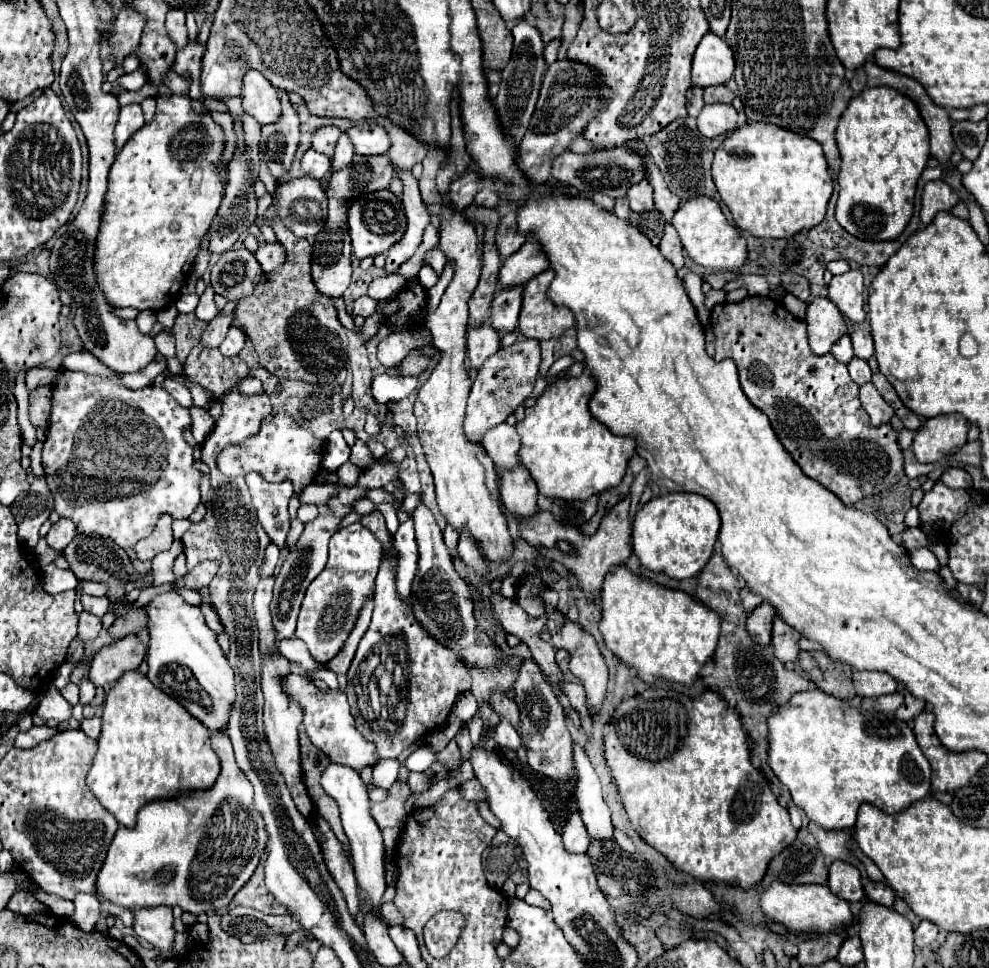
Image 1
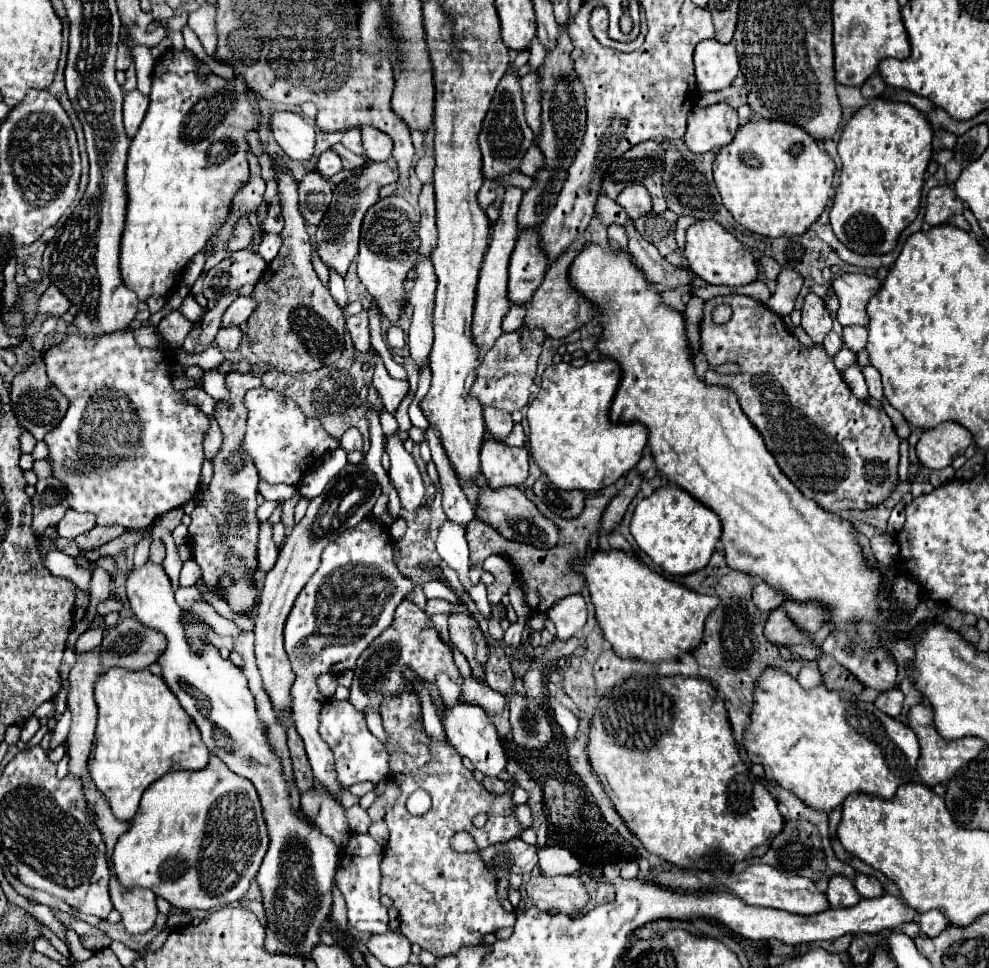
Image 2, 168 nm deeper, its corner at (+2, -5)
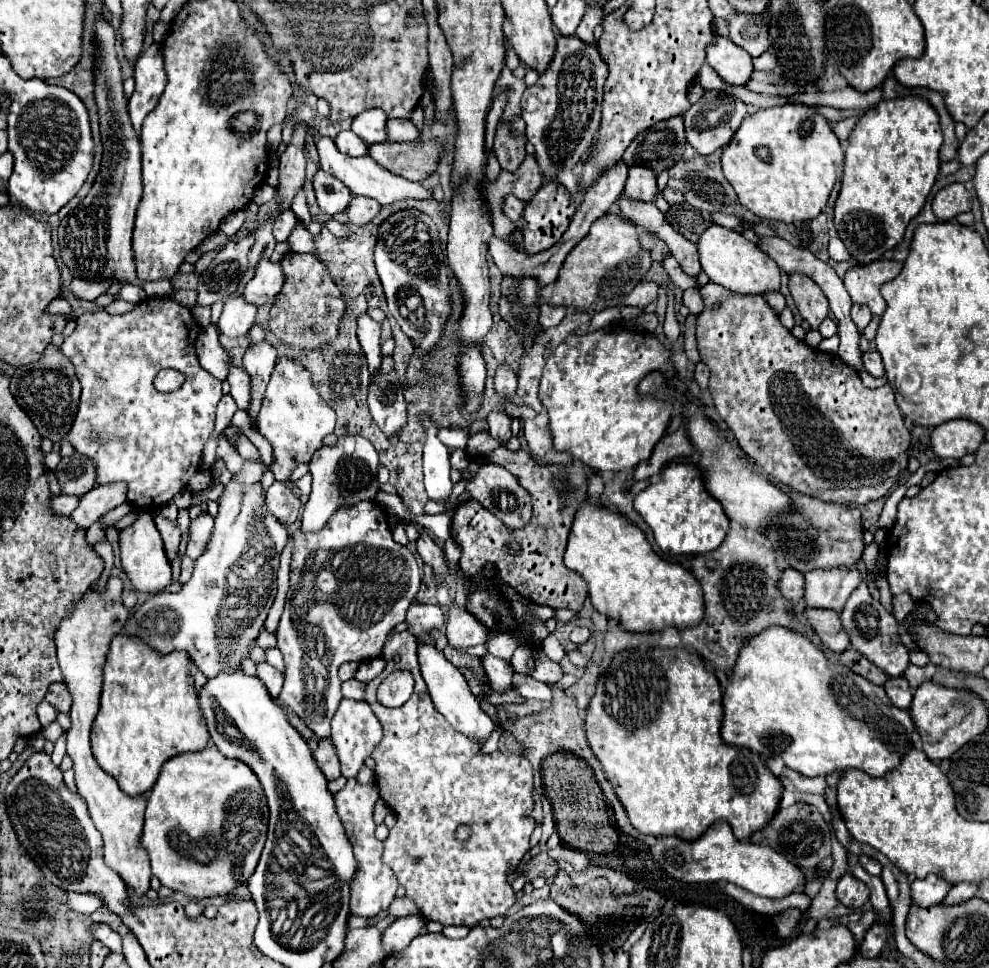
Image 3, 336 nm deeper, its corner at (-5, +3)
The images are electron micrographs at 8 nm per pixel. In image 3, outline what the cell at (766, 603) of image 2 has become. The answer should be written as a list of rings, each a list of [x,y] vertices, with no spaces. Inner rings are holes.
[[[784,569],[782,577],[778,581],[778,591],[788,601],[800,601],[802,599],[802,583],[804,583],[804,577],[800,571]]]

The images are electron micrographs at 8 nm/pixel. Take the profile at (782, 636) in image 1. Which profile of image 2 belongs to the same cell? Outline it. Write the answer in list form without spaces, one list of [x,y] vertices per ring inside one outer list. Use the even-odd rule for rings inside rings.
[[[787,599],[783,603],[789,617],[803,627],[817,643],[823,643],[823,639],[831,633],[831,623],[823,627],[823,619],[827,619],[827,611],[823,607],[815,607],[815,603],[795,603],[793,599]]]

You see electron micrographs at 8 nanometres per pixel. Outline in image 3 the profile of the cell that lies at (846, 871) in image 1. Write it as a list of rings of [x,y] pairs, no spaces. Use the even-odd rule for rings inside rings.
[[[844,873],[836,883],[836,899],[846,907],[862,907],[870,897],[866,883],[856,879],[852,873]]]

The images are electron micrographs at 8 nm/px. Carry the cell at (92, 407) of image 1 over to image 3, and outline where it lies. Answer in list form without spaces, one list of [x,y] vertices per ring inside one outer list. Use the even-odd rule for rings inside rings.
[[[148,297],[146,301],[138,303],[138,307],[130,313],[124,313],[124,315],[110,315],[106,313],[104,309],[100,309],[98,313],[84,313],[76,319],[78,327],[76,331],[64,339],[60,351],[70,359],[70,363],[76,367],[76,375],[78,375],[78,381],[82,385],[82,397],[80,397],[80,407],[78,407],[78,413],[76,413],[76,419],[68,431],[68,435],[64,437],[80,455],[92,459],[96,463],[96,485],[106,485],[106,483],[126,483],[128,491],[126,491],[126,497],[128,501],[136,507],[136,509],[142,509],[142,511],[158,511],[162,505],[170,503],[180,491],[186,489],[188,481],[194,477],[194,473],[198,471],[200,467],[200,461],[202,461],[202,451],[204,451],[204,445],[208,443],[210,435],[214,433],[214,411],[216,411],[216,405],[222,397],[222,383],[212,377],[208,371],[204,371],[198,363],[198,357],[196,357],[196,349],[194,349],[194,343],[196,343],[196,337],[200,333],[200,327],[198,323],[192,319],[192,313],[186,311],[184,307],[178,307],[178,303],[174,303],[170,297],[164,297],[164,299],[158,299],[158,297]],[[160,369],[176,369],[180,371],[186,381],[180,389],[172,391],[172,393],[158,393],[154,389],[154,377]]]

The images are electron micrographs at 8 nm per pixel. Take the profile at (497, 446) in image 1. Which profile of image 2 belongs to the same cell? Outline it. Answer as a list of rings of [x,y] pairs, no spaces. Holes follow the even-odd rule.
[[[485,407],[483,415],[485,415],[485,425],[491,429],[491,437],[493,439],[503,441],[511,433],[511,429],[513,429],[511,413],[495,411],[495,407]]]

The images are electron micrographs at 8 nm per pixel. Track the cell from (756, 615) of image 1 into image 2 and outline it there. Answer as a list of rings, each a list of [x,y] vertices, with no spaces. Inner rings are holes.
[[[783,607],[771,611],[771,615],[767,619],[765,633],[771,643],[783,645],[793,655],[799,655],[807,661],[817,661],[821,655],[819,645],[787,615],[787,611]]]

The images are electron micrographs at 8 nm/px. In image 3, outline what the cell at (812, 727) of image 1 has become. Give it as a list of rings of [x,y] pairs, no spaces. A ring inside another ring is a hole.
[[[770,627],[746,643],[724,693],[722,739],[766,757],[780,757],[786,767],[804,777],[826,777],[852,767],[864,769],[872,777],[884,777],[902,761],[902,755],[894,753],[908,753],[914,747],[912,735],[912,717],[890,703],[884,687],[862,679],[848,667],[830,663],[818,645],[786,627]]]

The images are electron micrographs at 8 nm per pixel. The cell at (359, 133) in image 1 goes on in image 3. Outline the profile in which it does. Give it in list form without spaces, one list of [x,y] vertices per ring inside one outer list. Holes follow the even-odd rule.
[[[388,119],[386,135],[388,135],[388,141],[404,143],[404,141],[414,141],[418,133],[416,133],[416,127],[412,125],[412,121],[406,121],[406,119]]]

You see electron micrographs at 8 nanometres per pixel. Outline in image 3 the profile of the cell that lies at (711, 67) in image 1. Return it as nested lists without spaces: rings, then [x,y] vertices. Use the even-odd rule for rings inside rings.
[[[720,35],[706,47],[706,63],[732,85],[744,85],[752,73],[752,57],[728,37]]]

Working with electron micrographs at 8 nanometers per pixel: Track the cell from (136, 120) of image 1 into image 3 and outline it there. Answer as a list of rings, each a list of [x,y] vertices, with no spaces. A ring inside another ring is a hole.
[[[152,43],[136,61],[136,89],[130,97],[130,119],[136,131],[140,131],[144,117],[156,107],[164,87],[166,87],[166,73],[162,63],[160,45]]]

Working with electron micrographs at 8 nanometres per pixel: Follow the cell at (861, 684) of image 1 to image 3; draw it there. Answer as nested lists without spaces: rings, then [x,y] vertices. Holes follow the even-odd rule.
[[[858,585],[854,595],[850,595],[846,607],[840,613],[842,627],[850,639],[850,647],[860,651],[870,663],[880,667],[888,677],[898,677],[908,667],[908,649],[900,641],[896,619],[884,609],[880,601],[874,601],[866,585]]]

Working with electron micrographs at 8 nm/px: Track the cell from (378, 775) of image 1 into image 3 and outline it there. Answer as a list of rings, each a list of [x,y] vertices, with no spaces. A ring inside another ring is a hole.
[[[356,777],[348,779],[346,787],[334,795],[336,811],[344,823],[346,835],[348,835],[352,849],[354,849],[354,857],[358,861],[356,875],[350,883],[350,913],[358,915],[358,917],[374,917],[374,915],[380,915],[382,911],[386,911],[396,895],[396,889],[398,889],[398,881],[394,879],[394,873],[390,871],[390,867],[386,867],[380,861],[382,841],[378,841],[374,835],[376,823],[372,819],[372,811],[374,811],[374,803],[378,801],[378,797],[380,795],[378,795],[376,783],[358,785]]]

